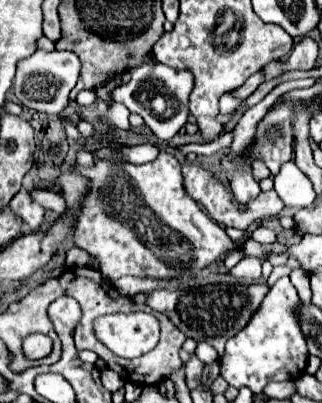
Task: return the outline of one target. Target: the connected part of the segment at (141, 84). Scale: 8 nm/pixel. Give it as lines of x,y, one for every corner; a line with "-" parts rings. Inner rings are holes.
147,60
137,68
131,68
129,74
131,74
131,80
113,92
113,100
121,104
125,100
125,106
129,108
129,112
139,114
159,140
171,140
187,124
189,94
193,90
193,74
189,70
171,68
151,60
-
159,98
163,98
163,108
155,108
155,102

